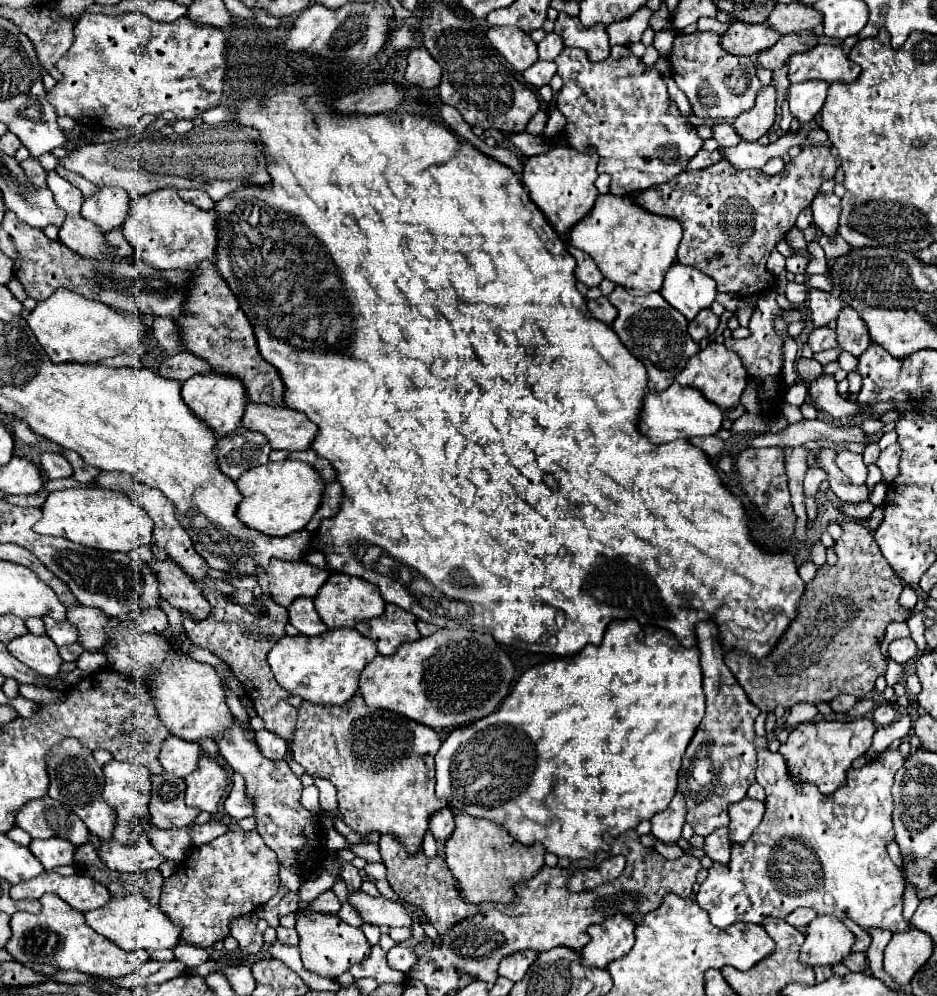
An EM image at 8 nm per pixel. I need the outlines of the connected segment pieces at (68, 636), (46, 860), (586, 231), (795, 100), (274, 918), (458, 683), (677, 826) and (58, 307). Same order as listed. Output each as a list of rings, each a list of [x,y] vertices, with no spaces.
[[[42,618],[42,620],[46,624],[46,634],[58,646],[66,646],[66,644],[78,642],[78,632],[74,630],[74,626],[70,626],[68,620],[64,620],[64,622],[54,622],[54,618]]]
[[[62,838],[32,840],[28,848],[42,862],[42,866],[46,870],[54,870],[58,866],[74,862],[74,846],[68,840],[62,840]]]
[[[598,196],[596,206],[570,230],[570,244],[594,258],[604,278],[626,286],[630,294],[658,292],[666,270],[676,262],[682,228],[674,218],[654,216],[626,196]]]
[[[828,82],[790,84],[788,102],[790,102],[792,116],[798,118],[800,122],[810,122],[824,106],[826,92],[828,92]]]
[[[280,885],[276,895],[257,909],[256,915],[258,918],[265,919],[269,926],[279,926],[278,905],[283,896],[288,892],[288,888],[284,888],[284,886]]]
[[[438,630],[432,636],[420,638],[416,642],[406,642],[392,656],[376,656],[366,670],[360,674],[360,688],[366,706],[390,710],[404,714],[406,718],[420,722],[430,728],[454,728],[468,726],[488,714],[492,714],[498,704],[508,696],[514,678],[514,666],[508,654],[494,642],[490,632],[476,630]]]
[[[678,792],[670,806],[658,814],[654,814],[652,822],[652,834],[666,844],[674,844],[680,840],[682,834],[682,826],[684,826],[684,816],[686,816],[686,806],[684,806],[684,798]]]
[[[58,288],[50,298],[36,304],[36,308],[26,318],[36,340],[46,350],[48,358],[54,364],[78,362],[78,364],[96,364],[104,358],[116,356],[140,342],[144,326],[138,318],[116,312],[114,308],[88,300],[80,294],[74,294],[66,288]]]

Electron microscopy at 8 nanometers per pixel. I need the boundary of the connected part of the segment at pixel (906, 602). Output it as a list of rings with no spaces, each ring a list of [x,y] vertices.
[[[904,586],[899,596],[900,604],[906,608],[914,610],[918,600],[919,598],[916,591],[910,586]]]

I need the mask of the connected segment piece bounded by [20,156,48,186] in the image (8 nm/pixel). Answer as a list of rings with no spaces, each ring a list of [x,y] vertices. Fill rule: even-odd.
[[[30,156],[30,158],[24,160],[20,166],[22,166],[24,172],[32,178],[34,186],[46,186],[46,176],[48,176],[48,172],[40,166],[38,158],[32,158],[32,156]]]

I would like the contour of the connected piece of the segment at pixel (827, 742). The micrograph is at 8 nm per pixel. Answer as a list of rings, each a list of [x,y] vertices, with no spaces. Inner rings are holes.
[[[856,718],[854,722],[838,722],[838,720],[820,720],[820,722],[804,722],[798,724],[788,742],[780,746],[780,754],[788,762],[788,772],[794,782],[814,784],[820,792],[830,794],[834,788],[840,788],[846,782],[846,772],[852,766],[852,760],[864,756],[872,746],[872,736],[876,732],[876,724],[872,718]]]

